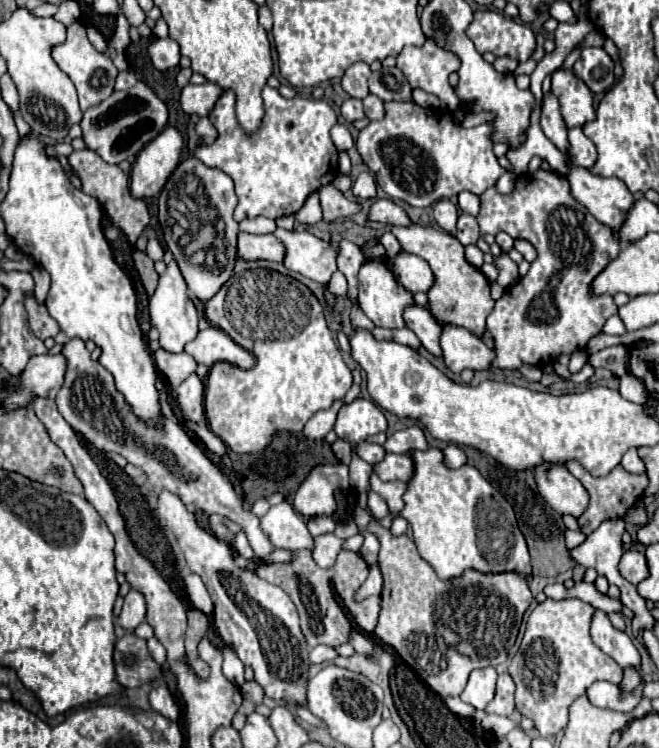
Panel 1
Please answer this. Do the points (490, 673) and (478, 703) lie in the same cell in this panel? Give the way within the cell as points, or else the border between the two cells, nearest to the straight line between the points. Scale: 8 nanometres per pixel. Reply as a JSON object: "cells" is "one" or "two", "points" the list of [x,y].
{"cells":"one","points":[[480,687]]}

